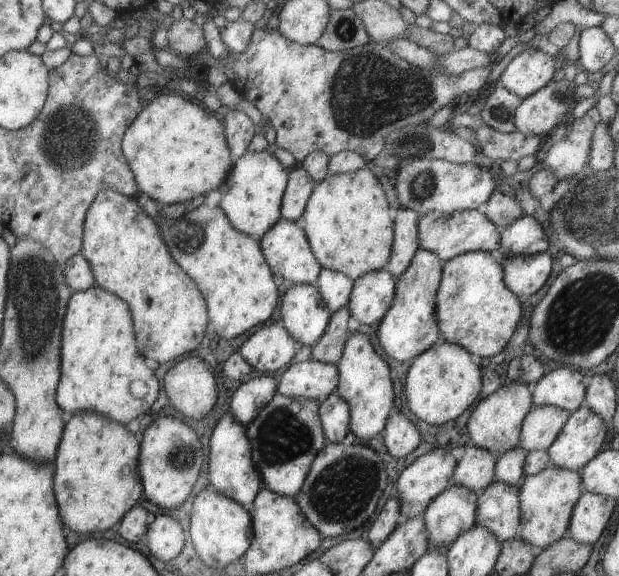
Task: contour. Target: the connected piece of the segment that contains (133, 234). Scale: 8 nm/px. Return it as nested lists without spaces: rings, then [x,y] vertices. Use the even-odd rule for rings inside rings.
[[[105,190],[95,195],[82,227],[82,247],[79,254],[89,263],[95,285],[119,297],[129,307],[138,353],[162,364],[199,346],[208,323],[205,299],[195,283],[171,259],[157,221],[141,211],[133,197]]]

